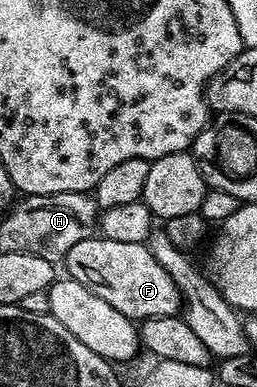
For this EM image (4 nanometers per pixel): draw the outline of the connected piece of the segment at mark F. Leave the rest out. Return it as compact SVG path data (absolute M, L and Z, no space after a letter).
M90 236L79 240L63 259L64 273L75 279L83 288L95 292L99 300L107 300L111 308L123 312L123 316L144 320L155 316L178 316L182 313L180 289L155 260L145 242L122 244L119 240L107 240Z

